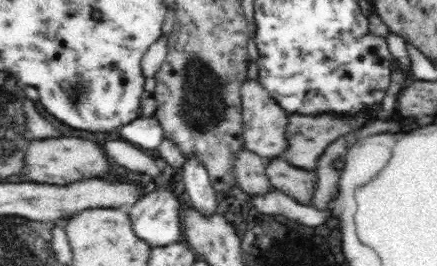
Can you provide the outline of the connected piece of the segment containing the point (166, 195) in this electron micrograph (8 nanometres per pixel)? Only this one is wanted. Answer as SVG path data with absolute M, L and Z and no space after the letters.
M167 186L156 188L148 200L137 201L127 210L134 234L150 247L178 242L181 240L179 204L180 200Z

